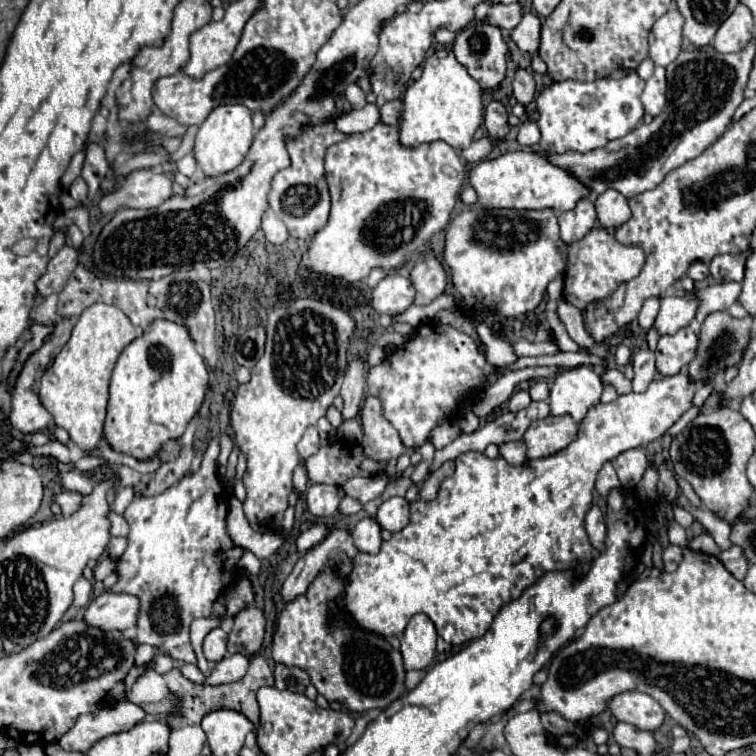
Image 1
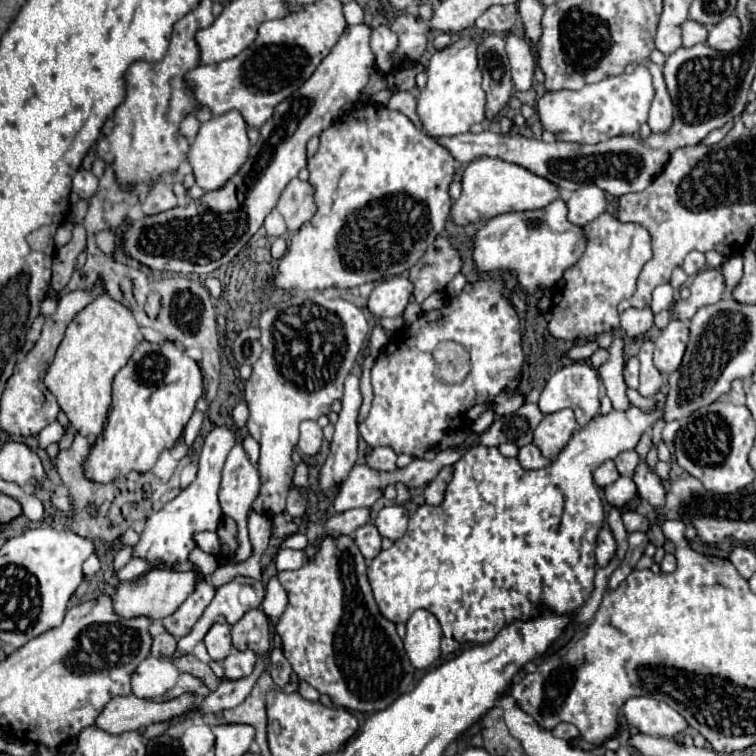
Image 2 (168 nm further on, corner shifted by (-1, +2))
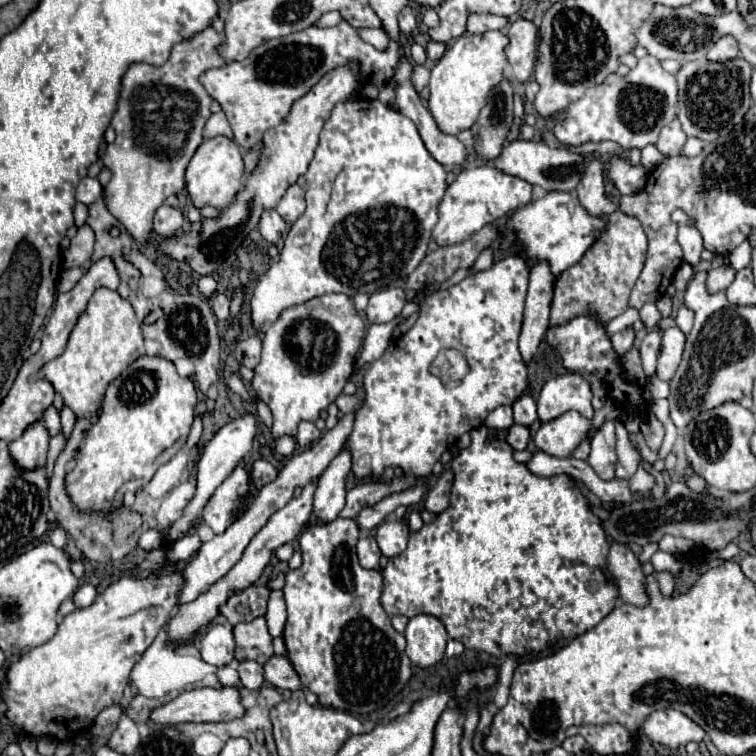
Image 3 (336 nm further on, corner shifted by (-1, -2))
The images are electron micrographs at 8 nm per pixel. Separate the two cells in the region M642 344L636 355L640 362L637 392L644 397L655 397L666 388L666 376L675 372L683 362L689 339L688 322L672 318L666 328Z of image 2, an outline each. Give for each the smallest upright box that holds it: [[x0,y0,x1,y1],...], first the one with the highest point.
[[653,318,689,376],[636,337,666,397]]

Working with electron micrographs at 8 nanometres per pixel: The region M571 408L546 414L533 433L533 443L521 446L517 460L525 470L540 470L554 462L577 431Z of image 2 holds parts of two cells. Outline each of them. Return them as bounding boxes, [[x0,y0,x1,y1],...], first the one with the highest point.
[[533,408,577,459],[517,443,554,470]]

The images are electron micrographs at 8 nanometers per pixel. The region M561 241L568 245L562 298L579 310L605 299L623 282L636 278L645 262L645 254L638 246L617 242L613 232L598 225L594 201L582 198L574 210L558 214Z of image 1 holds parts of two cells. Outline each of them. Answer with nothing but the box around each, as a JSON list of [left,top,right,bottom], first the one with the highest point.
[[558,198,598,244],[562,225,644,311]]

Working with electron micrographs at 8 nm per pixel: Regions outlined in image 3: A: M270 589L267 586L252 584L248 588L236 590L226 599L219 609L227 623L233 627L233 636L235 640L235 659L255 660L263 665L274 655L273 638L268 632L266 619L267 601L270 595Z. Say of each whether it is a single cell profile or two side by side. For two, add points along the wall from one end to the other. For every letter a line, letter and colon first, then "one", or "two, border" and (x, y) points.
A: two, border (262, 617), (259, 615), (249, 621), (240, 621), (233, 627)

